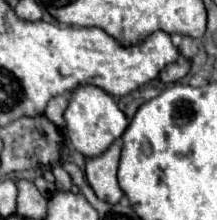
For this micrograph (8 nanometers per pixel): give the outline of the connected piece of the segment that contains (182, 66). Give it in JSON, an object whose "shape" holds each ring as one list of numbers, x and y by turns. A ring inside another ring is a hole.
{"shape":[[179,58,177,62,165,66,159,78,161,78,165,84,173,84,173,82,183,80,183,78,189,74,189,70,191,70,191,62,189,62,187,58]]}

